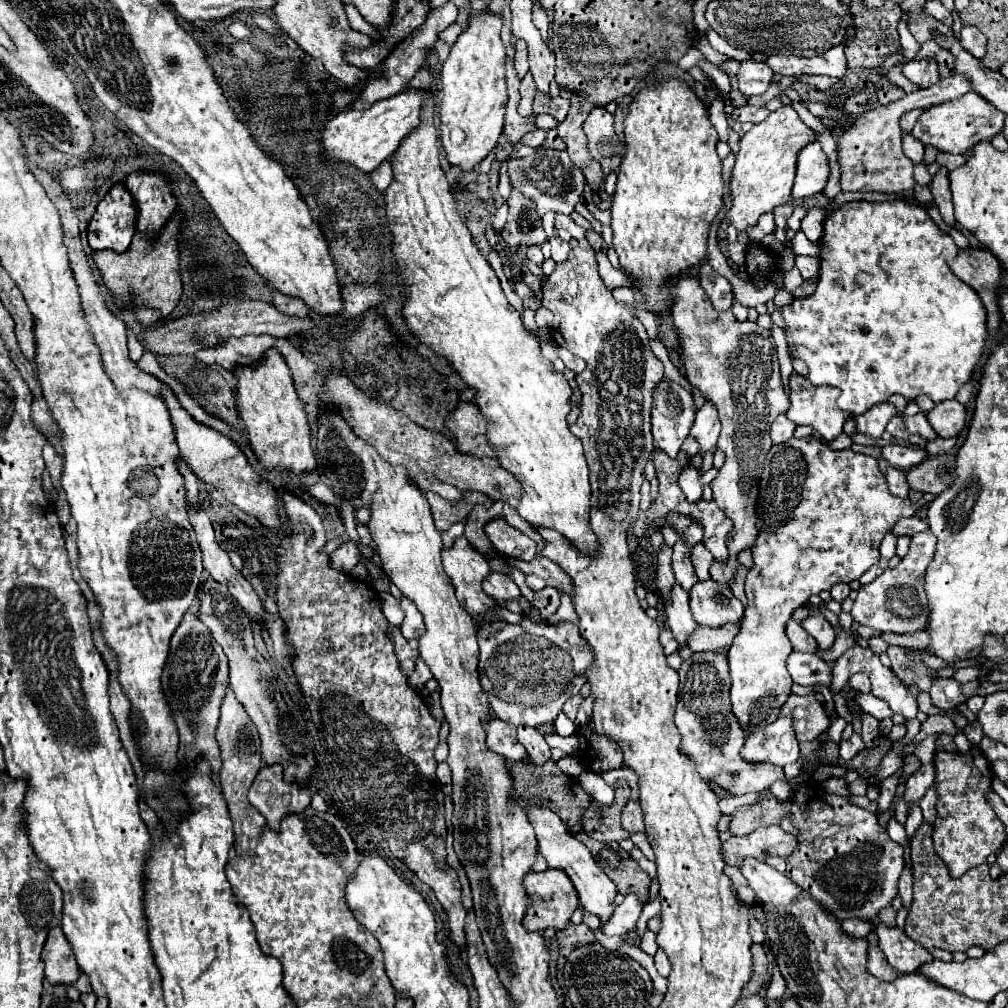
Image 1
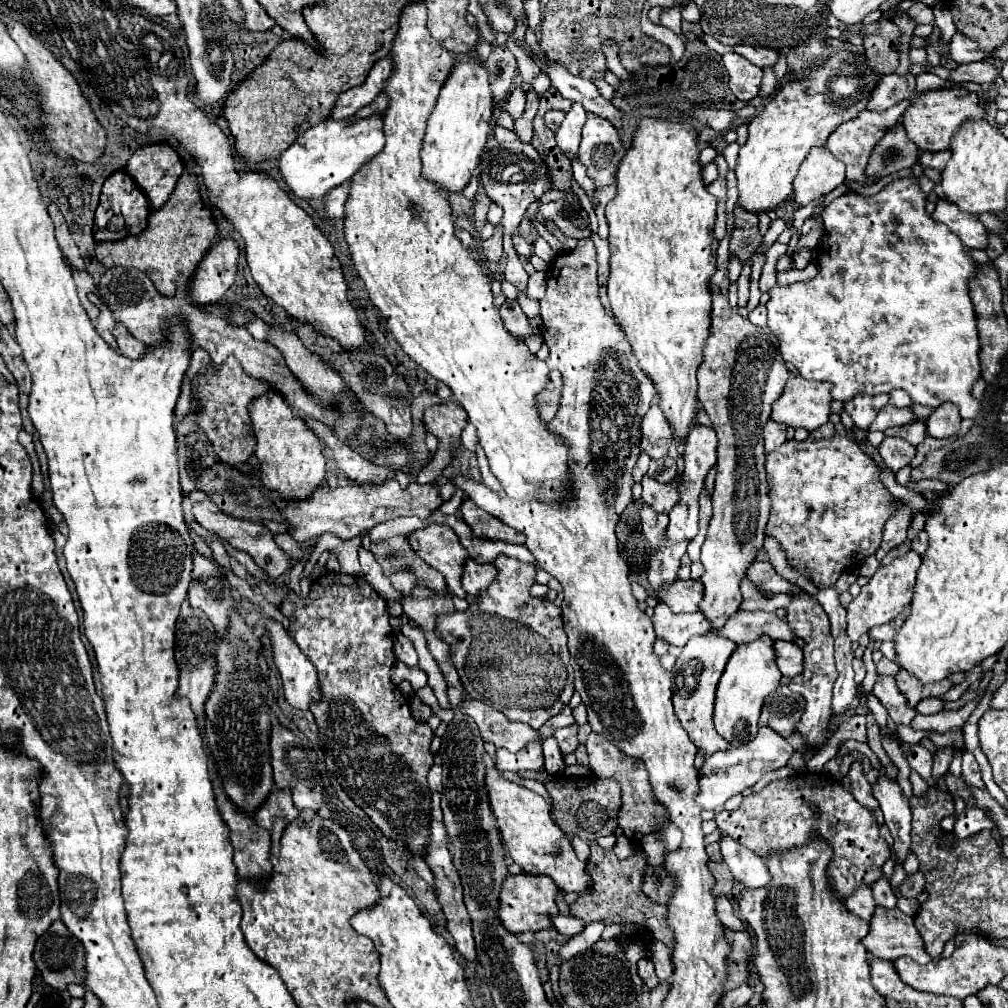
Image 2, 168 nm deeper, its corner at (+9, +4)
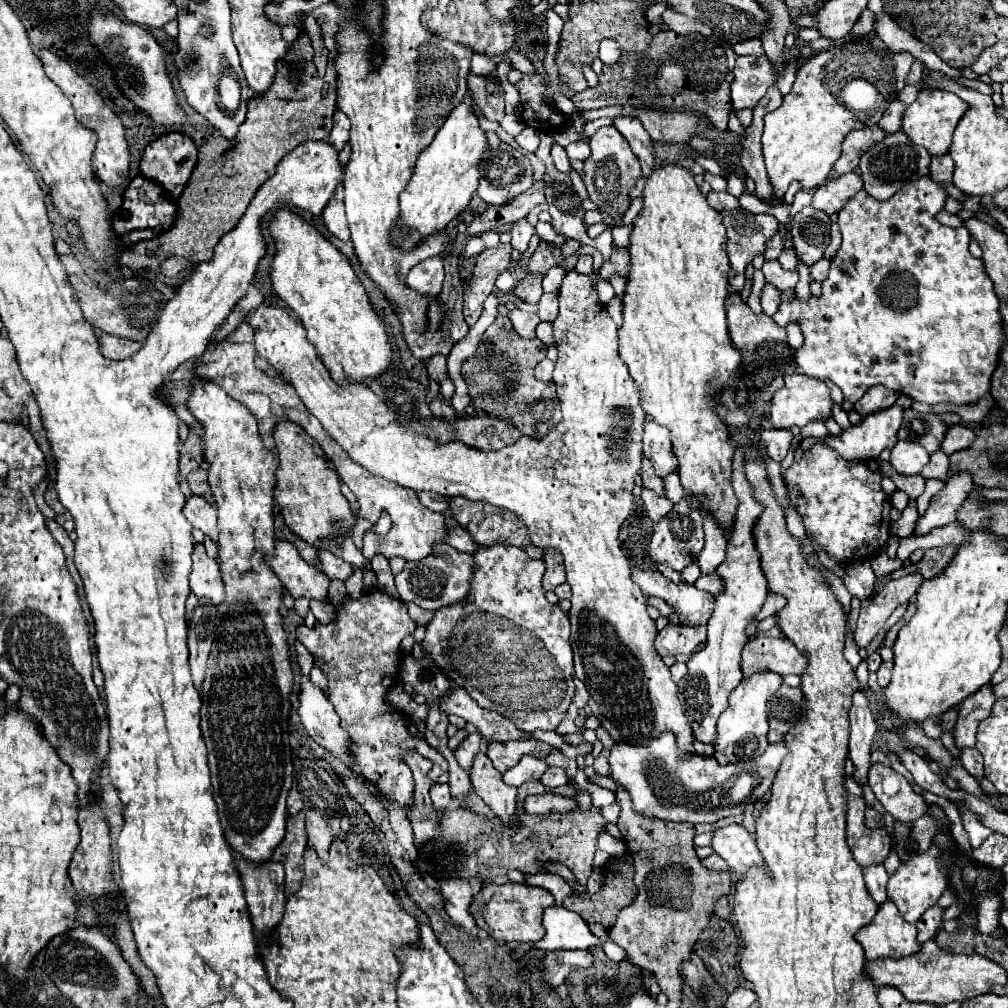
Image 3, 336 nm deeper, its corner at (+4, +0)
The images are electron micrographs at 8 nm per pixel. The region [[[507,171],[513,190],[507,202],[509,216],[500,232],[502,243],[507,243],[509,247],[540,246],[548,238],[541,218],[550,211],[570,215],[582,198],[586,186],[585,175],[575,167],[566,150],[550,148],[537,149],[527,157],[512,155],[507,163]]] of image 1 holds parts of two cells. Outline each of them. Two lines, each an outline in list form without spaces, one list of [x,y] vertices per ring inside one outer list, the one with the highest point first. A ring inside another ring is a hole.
[[[550,148],[537,149],[527,157],[511,156],[507,163],[509,181],[513,190],[517,190],[534,201],[535,209],[540,217],[547,212],[570,215],[575,205],[581,200],[586,186],[585,175],[575,167],[566,150]]]
[[[511,190],[508,198],[509,216],[503,230],[500,232],[503,245],[509,247],[528,247],[542,245],[548,238],[543,229],[542,217],[537,214],[534,201],[521,195],[517,190]]]

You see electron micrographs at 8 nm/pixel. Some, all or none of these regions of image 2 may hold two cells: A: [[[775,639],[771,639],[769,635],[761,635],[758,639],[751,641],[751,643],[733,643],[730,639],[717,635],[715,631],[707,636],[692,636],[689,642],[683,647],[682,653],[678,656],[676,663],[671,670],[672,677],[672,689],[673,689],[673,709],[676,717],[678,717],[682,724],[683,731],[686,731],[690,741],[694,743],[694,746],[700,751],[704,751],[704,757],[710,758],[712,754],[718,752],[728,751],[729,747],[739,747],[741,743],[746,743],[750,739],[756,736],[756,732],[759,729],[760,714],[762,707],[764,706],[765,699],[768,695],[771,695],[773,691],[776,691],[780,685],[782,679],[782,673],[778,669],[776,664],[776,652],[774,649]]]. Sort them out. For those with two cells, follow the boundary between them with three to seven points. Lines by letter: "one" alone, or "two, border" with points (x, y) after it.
A: two, border (737, 644), (727, 658), (717, 682), (712, 716), (715, 730), (730, 746)

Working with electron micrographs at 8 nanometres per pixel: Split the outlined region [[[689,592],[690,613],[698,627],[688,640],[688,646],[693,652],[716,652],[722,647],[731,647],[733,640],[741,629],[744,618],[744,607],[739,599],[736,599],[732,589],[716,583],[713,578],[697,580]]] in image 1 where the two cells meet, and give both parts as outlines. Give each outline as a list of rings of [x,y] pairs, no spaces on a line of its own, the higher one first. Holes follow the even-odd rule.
[[[713,578],[697,580],[689,592],[690,613],[698,625],[706,627],[722,627],[727,623],[737,623],[744,618],[744,607],[739,599],[736,599],[732,589],[716,583]]]
[[[742,620],[715,628],[698,625],[688,640],[688,646],[693,652],[716,652],[722,647],[731,647],[741,625]]]

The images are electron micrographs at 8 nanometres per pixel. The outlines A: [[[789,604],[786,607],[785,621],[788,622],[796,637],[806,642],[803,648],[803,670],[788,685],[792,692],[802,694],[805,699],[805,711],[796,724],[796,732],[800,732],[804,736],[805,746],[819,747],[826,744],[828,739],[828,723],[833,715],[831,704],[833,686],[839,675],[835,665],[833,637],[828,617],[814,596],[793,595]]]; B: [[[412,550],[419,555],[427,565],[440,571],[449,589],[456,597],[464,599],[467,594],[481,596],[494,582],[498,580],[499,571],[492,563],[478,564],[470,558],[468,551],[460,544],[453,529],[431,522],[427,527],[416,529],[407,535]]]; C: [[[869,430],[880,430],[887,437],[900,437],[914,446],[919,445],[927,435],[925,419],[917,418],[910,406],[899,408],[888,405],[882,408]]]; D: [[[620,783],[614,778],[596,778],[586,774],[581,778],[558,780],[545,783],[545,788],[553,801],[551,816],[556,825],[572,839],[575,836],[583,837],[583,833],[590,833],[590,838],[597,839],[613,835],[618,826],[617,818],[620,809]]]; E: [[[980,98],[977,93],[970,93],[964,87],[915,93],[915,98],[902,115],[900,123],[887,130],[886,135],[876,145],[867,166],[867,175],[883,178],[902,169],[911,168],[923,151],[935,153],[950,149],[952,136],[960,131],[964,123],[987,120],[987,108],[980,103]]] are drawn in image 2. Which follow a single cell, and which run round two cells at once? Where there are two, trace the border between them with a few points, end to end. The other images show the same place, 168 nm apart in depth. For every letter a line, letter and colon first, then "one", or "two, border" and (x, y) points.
A: one
B: two, border (469, 557), (464, 562), (460, 580), (466, 594)
C: two, border (917, 419), (908, 425), (890, 426), (883, 431)
D: one
E: two, border (901, 123), (905, 133), (920, 152)

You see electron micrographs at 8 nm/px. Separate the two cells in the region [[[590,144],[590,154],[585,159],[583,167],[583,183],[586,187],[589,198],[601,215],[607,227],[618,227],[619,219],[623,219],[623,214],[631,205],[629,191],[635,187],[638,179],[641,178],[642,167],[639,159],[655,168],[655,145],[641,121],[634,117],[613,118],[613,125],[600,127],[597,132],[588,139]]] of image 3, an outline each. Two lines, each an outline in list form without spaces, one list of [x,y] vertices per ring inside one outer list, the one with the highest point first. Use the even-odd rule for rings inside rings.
[[[634,117],[613,118],[613,125],[625,137],[626,142],[629,142],[631,150],[639,159],[649,164],[649,167],[655,168],[655,145],[654,139],[651,138],[646,129],[643,128],[641,121]]]
[[[614,125],[600,127],[597,132],[588,139],[590,144],[590,154],[585,159],[583,167],[583,183],[586,187],[589,198],[601,215],[607,227],[618,227],[619,219],[623,219],[623,214],[631,205],[629,191],[635,187],[638,179],[641,178],[642,167],[639,158],[634,155],[629,142],[617,131]]]

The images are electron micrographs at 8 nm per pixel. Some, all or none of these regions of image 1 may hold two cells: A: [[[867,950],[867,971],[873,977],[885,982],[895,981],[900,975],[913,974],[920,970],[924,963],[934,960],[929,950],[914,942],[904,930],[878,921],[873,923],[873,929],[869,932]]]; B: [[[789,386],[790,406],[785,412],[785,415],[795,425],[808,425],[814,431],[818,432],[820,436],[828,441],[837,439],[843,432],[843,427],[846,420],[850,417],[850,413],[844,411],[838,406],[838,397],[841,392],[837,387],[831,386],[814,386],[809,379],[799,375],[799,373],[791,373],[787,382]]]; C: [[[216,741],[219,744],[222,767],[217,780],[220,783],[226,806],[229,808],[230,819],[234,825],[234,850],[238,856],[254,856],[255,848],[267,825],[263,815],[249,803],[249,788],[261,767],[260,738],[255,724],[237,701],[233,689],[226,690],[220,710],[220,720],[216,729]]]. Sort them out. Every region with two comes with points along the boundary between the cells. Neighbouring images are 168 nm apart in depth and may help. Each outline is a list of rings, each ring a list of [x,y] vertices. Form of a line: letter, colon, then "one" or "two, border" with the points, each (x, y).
A: two, border (873, 928), (877, 937), (876, 945), (884, 954), (885, 961), (900, 974)
B: one
C: one

